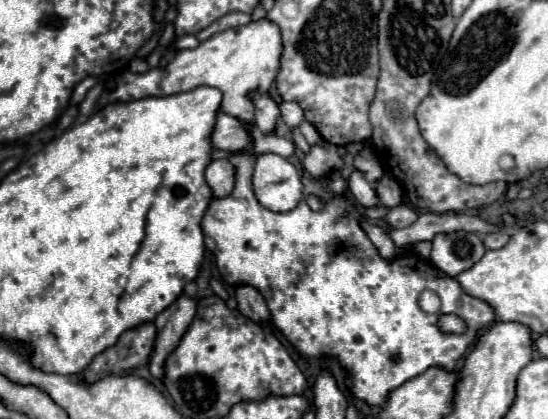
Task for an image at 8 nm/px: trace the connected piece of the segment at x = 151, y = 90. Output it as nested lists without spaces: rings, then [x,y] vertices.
[[[267,20],[251,22],[241,28],[219,32],[193,50],[179,50],[165,68],[153,68],[145,74],[121,74],[115,82],[115,88],[103,92],[97,102],[97,110],[111,102],[131,102],[147,96],[169,96],[207,84],[219,88],[223,94],[219,112],[241,120],[243,124],[247,124],[247,128],[253,128],[253,94],[265,94],[273,84],[279,72],[279,54],[279,28]]]

